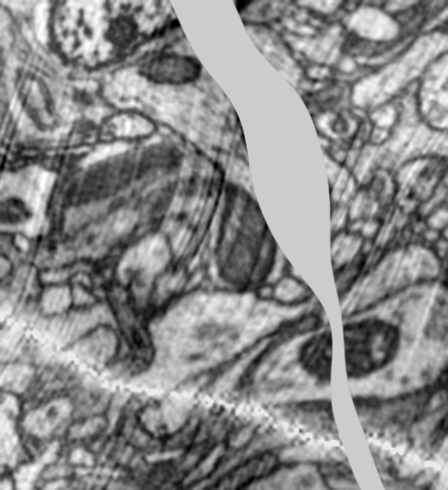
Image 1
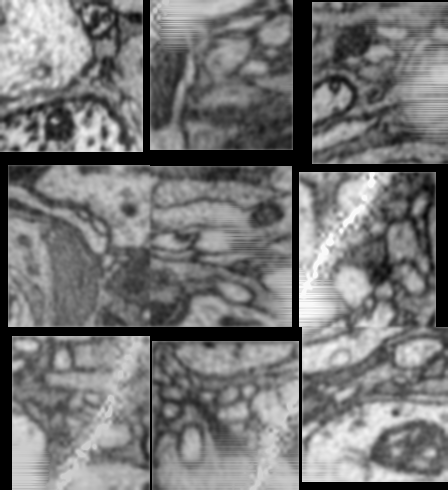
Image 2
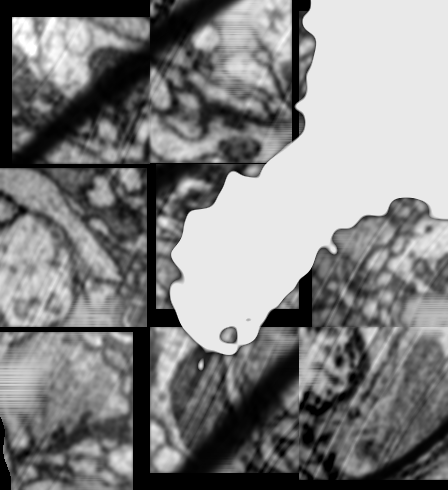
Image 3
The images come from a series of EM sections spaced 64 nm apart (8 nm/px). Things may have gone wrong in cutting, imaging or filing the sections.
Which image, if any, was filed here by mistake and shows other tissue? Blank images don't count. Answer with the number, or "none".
none

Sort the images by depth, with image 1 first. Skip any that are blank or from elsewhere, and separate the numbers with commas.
1, 2, 3

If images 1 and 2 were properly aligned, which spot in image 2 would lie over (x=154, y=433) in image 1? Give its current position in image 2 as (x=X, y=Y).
(x=340, y=86)

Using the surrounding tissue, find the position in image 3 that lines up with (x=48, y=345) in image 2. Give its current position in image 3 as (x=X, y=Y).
(x=119, y=138)

